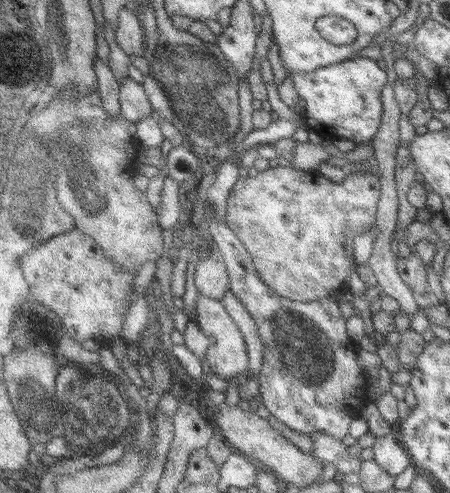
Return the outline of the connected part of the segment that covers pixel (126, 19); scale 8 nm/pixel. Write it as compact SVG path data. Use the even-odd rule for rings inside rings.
M125 6L118 12L114 36L114 41L127 57L147 56L142 26L130 6Z

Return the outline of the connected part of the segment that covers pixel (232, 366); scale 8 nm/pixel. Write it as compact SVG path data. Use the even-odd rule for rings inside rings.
M197 292L195 306L197 316L196 324L199 330L201 330L209 340L204 358L207 360L206 363L210 368L210 373L224 380L229 380L232 377L242 378L247 375L248 356L246 355L242 334L239 332L239 329L235 327L235 324L231 322L231 318L225 313L225 308L222 307L221 302L211 300Z

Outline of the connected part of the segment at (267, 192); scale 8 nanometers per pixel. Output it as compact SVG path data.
M283 166L269 167L268 169L259 171L253 177L241 177L234 182L226 200L227 206L224 222L229 227L229 230L233 232L233 235L241 242L243 249L245 249L247 255L250 257L251 263L253 263L253 269L257 272L257 277L259 277L271 291L282 299L288 299L292 302L310 302L319 298L328 297L329 291L346 289L350 276L349 272L351 270L350 264L354 261L353 254L350 261L348 260L349 255L346 254L347 240L367 231L369 227L373 226L379 195L380 182L378 178L371 175L371 173L348 174L345 171L343 181L341 181L341 183L334 183L323 177L323 175L315 169L303 171Z

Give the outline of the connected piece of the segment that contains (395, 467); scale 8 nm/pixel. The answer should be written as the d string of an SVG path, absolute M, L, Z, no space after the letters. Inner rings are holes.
M390 432L387 435L375 438L373 447L370 449L373 452L375 464L389 476L401 474L411 463L406 450Z

